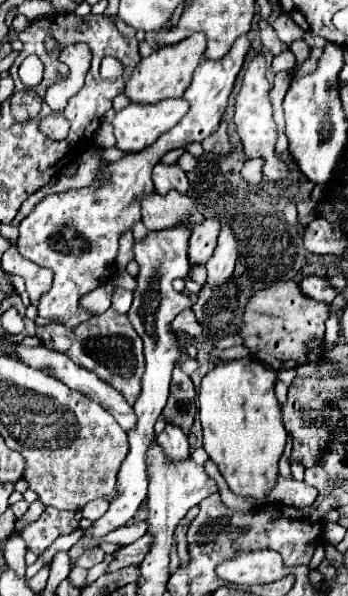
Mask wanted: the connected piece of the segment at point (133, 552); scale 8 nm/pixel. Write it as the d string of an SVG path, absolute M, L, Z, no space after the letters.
M146 533L142 539L134 541L132 545L122 547L122 549L114 555L114 559L112 559L112 563L108 565L106 573L114 573L114 571L120 571L120 569L130 567L130 565L140 565L142 559L144 559L144 555L146 555L148 549L150 549L150 543L152 543L152 535Z

